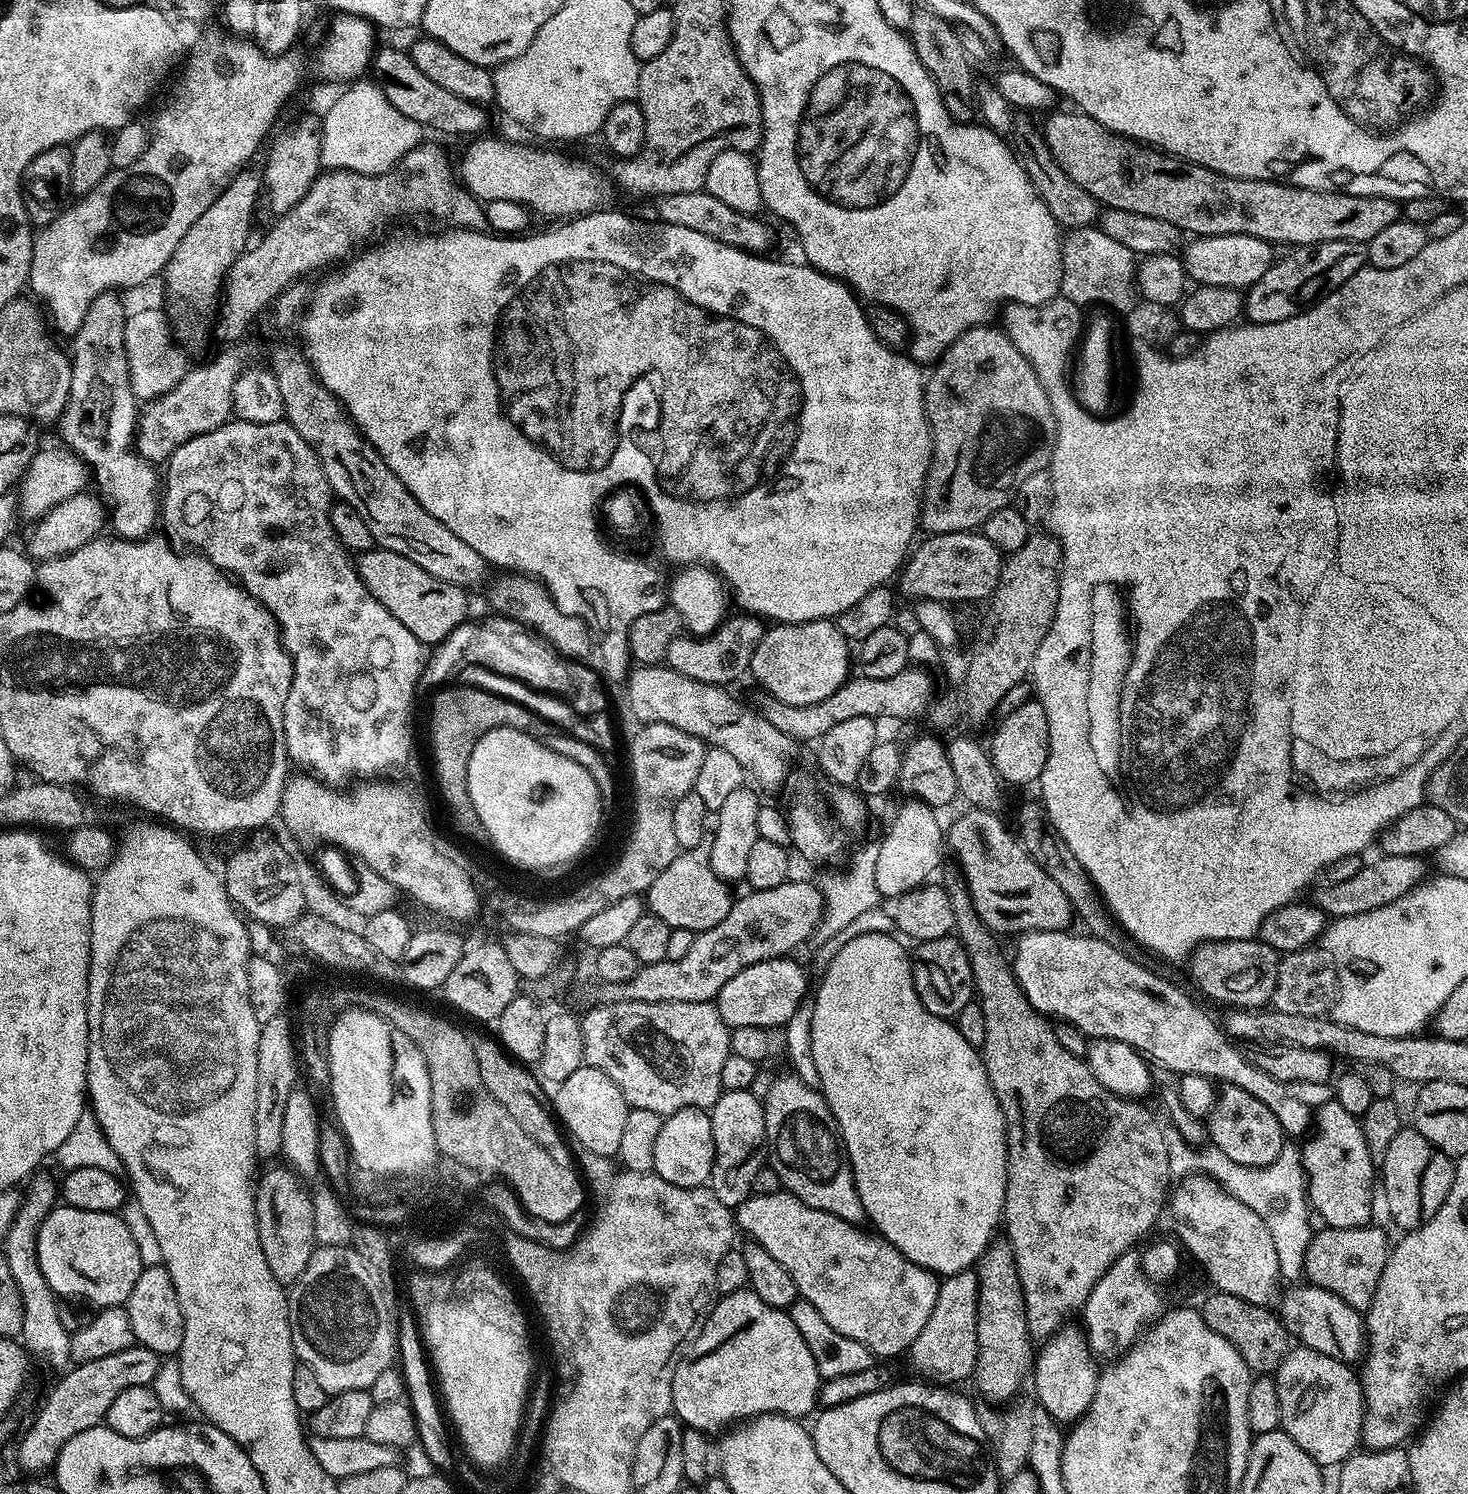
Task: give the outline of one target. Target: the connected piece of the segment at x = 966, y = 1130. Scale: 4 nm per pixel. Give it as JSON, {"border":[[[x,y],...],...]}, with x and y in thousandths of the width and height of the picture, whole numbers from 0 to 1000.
{"border":[[[604,624],[587,625],[579,628],[579,631],[576,631],[574,636],[571,636],[571,639],[563,643],[562,648],[564,649],[559,656],[559,662],[557,663],[556,669],[553,672],[553,705],[554,714],[557,714],[558,730],[561,731],[561,736],[565,740],[572,755],[572,760],[575,762],[575,768],[578,770],[578,777],[582,786],[582,794],[584,797],[589,815],[593,819],[594,817],[593,821],[607,831],[615,841],[620,842],[620,845],[628,847],[632,851],[638,852],[638,855],[645,855],[660,851],[667,844],[668,840],[672,837],[682,821],[687,790],[687,765],[683,743],[673,724],[668,705],[661,700],[658,695],[655,695],[648,682],[634,679],[634,676],[628,673],[625,663],[623,660],[619,635],[616,635],[612,631],[614,631],[610,626]]]}

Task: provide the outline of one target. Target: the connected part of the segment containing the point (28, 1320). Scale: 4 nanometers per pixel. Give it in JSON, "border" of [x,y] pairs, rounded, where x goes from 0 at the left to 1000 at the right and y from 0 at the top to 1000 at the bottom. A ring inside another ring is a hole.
{"border":[[[25,786],[21,788],[22,796],[15,801],[15,805],[12,813],[8,819],[8,823],[2,828],[3,838],[1,843],[7,847],[7,853],[10,853],[10,858],[12,858],[12,866],[15,866],[15,899],[22,908],[25,908],[33,916],[47,915],[49,907],[48,906],[48,892],[42,890],[42,884],[40,882],[40,868],[36,865],[34,858],[29,855],[29,847],[26,847],[26,823],[30,816],[34,813],[40,806],[40,793],[33,787]]]}

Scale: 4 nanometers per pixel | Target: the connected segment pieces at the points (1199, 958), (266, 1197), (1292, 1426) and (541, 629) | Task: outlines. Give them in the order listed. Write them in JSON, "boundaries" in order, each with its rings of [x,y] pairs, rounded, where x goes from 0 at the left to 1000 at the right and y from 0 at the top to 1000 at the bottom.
{"boundaries":[[[[858,628],[823,629],[812,637],[812,656],[820,667],[839,676],[858,676],[866,670],[873,641]]],[[[193,778],[176,785],[173,793],[174,799],[174,820],[178,839],[181,839],[181,847],[189,859],[198,861],[208,850],[217,832],[214,827],[214,810],[213,801],[207,796],[208,790]]],[[[888,901],[878,902],[877,906],[873,909],[873,912],[869,915],[868,923],[871,929],[871,939],[873,941],[873,949],[872,956],[895,979],[899,980],[900,983],[905,984],[905,982],[912,981],[927,969],[926,958],[929,951],[929,932],[926,930],[926,924],[924,919],[915,910],[909,910],[903,906],[898,906],[898,904],[892,904]]],[[[343,384],[341,388],[341,394],[335,396],[335,404],[339,410],[346,412],[349,415],[353,415],[362,422],[367,424],[373,428],[382,439],[385,440],[398,440],[398,438],[405,431],[404,424],[401,422],[401,418],[394,412],[386,412],[377,403],[377,400],[363,386],[356,384]]]]}

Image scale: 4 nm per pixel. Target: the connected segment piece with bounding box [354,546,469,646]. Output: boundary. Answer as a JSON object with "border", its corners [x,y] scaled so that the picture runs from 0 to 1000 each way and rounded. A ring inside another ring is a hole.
{"border":[[[254,365],[251,369],[245,370],[241,377],[248,394],[257,400],[257,403],[260,403],[260,406],[263,406],[263,408],[266,408],[287,431],[300,431],[312,418],[317,417],[319,397],[311,391],[301,390],[301,387],[296,387],[296,384],[287,382],[285,376],[279,376],[279,373],[268,368]]]}

